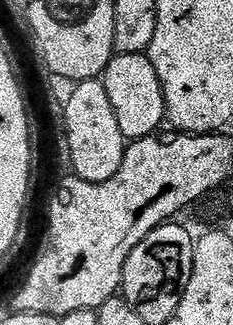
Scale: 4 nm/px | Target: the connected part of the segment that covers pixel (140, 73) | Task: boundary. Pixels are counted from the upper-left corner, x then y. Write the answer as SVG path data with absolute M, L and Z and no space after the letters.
M148 54L119 55L107 65L103 82L107 89L107 97L111 100L111 109L115 109L115 118L119 120L119 130L126 141L148 139L156 136L161 122L166 122L165 98L163 85L159 81L159 73L155 73L155 65L151 65Z

